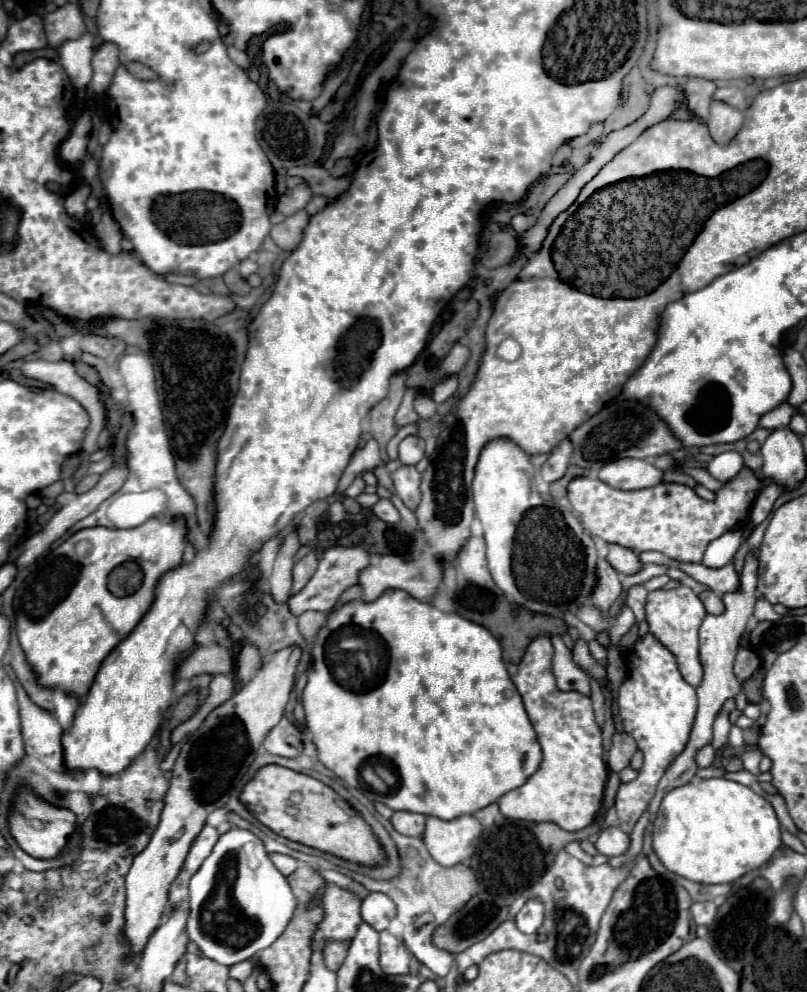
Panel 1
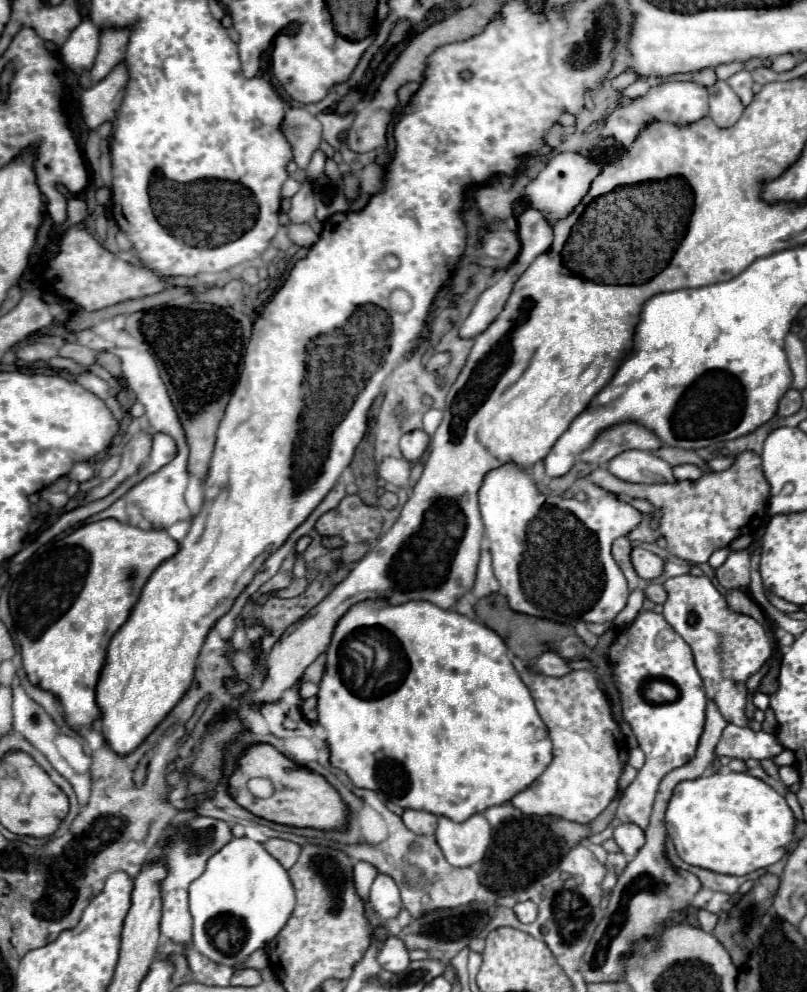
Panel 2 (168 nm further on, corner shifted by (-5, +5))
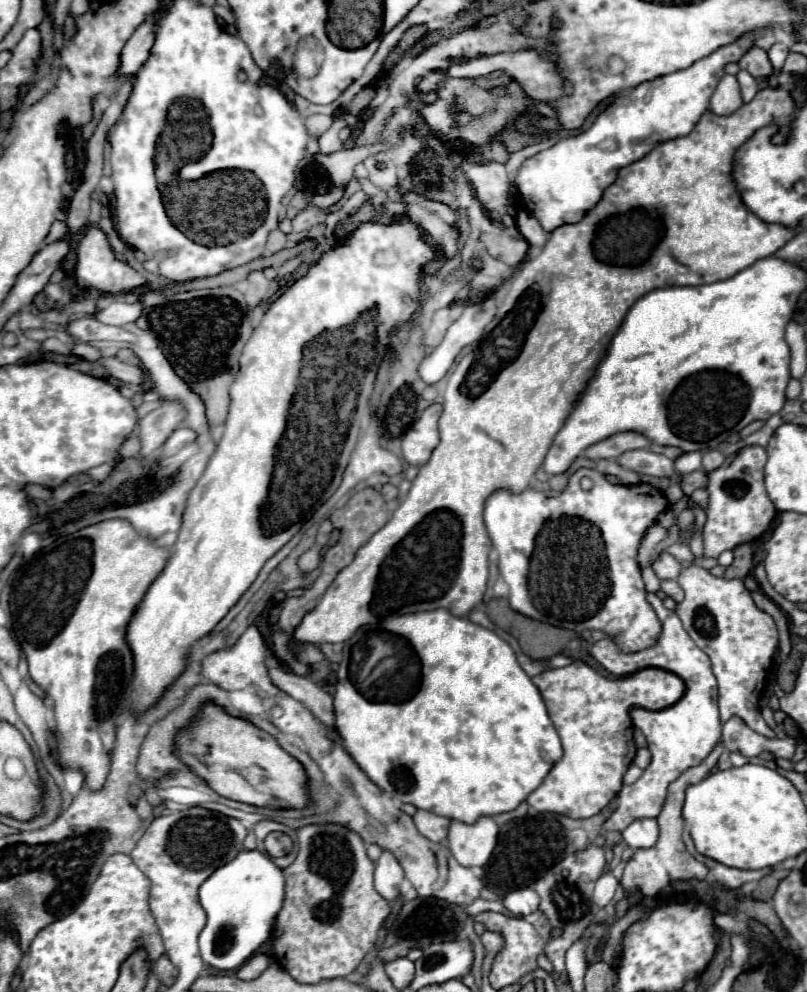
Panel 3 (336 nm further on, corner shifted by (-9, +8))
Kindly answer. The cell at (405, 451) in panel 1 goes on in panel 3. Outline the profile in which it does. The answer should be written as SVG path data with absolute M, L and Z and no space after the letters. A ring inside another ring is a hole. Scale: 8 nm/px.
M432 403L422 417L402 437L402 453L408 465L424 465L438 445L438 419L442 413L440 403Z

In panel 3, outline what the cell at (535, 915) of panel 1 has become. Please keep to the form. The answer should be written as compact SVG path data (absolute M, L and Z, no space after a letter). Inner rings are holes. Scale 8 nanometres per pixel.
M522 887L516 891L510 891L504 899L502 899L504 907L516 915L516 917L526 917L530 913L534 913L540 905L540 897L538 893L531 887Z

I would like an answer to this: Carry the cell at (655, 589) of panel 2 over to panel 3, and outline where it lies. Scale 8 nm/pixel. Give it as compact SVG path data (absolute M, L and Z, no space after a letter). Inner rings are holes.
M662 581L662 591L668 597L672 597L676 603L680 603L682 597L684 597L684 593L682 593L682 589L680 589L680 585L676 581Z

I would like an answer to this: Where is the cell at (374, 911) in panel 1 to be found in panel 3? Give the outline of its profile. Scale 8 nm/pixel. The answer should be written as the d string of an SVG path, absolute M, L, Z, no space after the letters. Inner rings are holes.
M384 849L380 859L376 861L376 871L374 871L374 887L376 887L376 891L384 899L394 901L400 895L402 879L404 879L404 873L402 873L402 867L398 865L398 859L394 857L394 853Z

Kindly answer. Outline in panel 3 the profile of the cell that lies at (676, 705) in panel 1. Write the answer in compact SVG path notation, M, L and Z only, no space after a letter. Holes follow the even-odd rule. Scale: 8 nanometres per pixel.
M648 593L648 601L654 607L658 619L662 621L662 635L658 643L650 649L638 653L622 653L612 639L602 639L590 647L590 655L612 675L624 677L632 675L644 667L660 667L672 671L686 683L686 691L680 701L662 709L662 711L648 711L648 709L632 709L630 717L636 729L640 729L648 741L648 749L652 753L650 765L644 769L642 777L632 783L624 785L618 793L618 807L602 825L602 831L624 831L634 819L642 817L656 817L662 811L666 801L668 785L678 779L686 769L700 765L710 751L722 741L722 723L718 713L718 685L712 673L712 663L708 655L696 647L690 635L684 631L678 615L662 605L654 593Z

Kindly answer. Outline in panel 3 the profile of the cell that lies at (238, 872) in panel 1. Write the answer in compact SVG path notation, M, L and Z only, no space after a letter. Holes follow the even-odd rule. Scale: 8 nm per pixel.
M240 851L234 861L218 867L200 887L200 905L208 915L206 927L200 933L200 955L204 963L218 971L238 969L268 941L282 901L282 869L260 851Z

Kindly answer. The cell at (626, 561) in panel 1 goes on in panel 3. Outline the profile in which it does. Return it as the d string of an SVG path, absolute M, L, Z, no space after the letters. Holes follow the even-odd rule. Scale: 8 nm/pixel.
M662 553L656 561L654 561L654 571L660 579L676 579L678 573L682 571L682 565L670 555L670 553Z

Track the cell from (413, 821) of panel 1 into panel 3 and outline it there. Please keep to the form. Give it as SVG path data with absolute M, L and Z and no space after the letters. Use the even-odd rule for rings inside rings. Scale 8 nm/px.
M418 811L414 815L414 823L418 827L418 831L434 841L434 843L442 843L446 837L448 837L448 825L450 825L450 819L446 817L440 817L440 815L434 815L430 811Z

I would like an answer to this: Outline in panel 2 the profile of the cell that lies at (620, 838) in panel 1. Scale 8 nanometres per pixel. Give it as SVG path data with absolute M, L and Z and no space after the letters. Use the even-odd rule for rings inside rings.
M620 824L614 828L614 840L620 846L620 850L632 858L644 844L644 830L636 824Z

